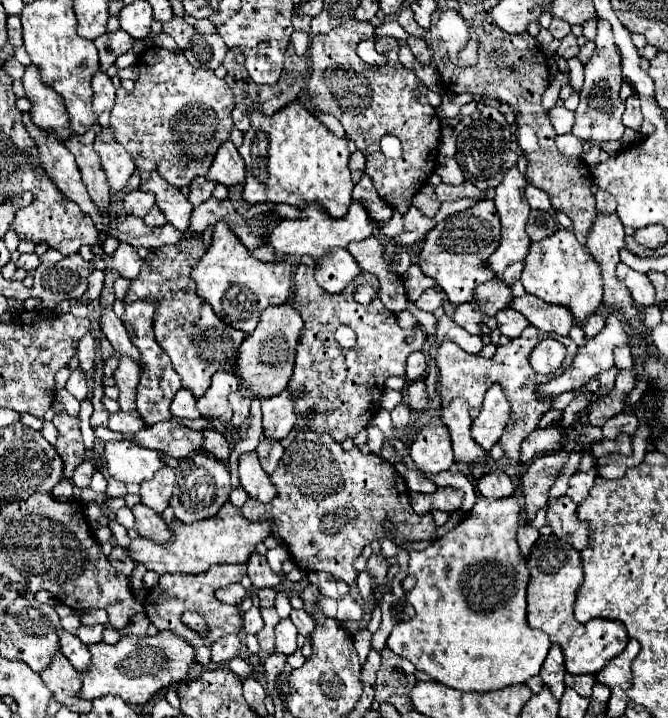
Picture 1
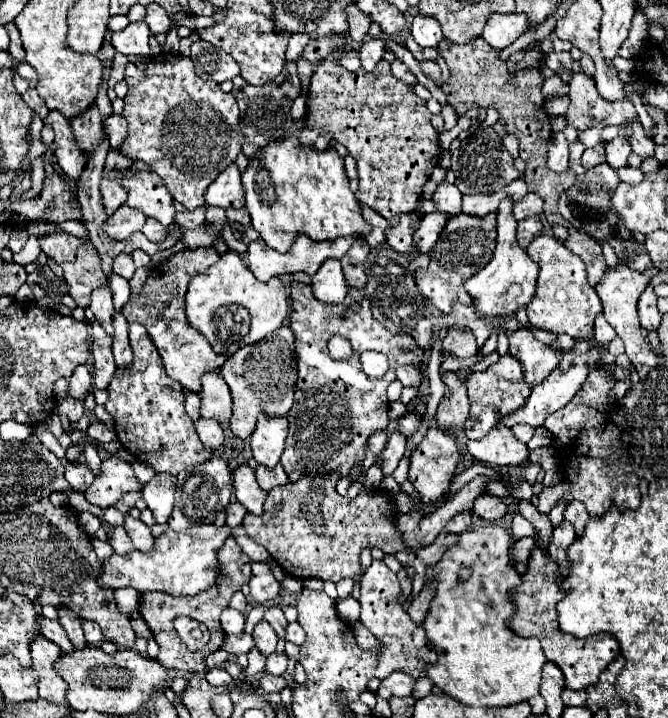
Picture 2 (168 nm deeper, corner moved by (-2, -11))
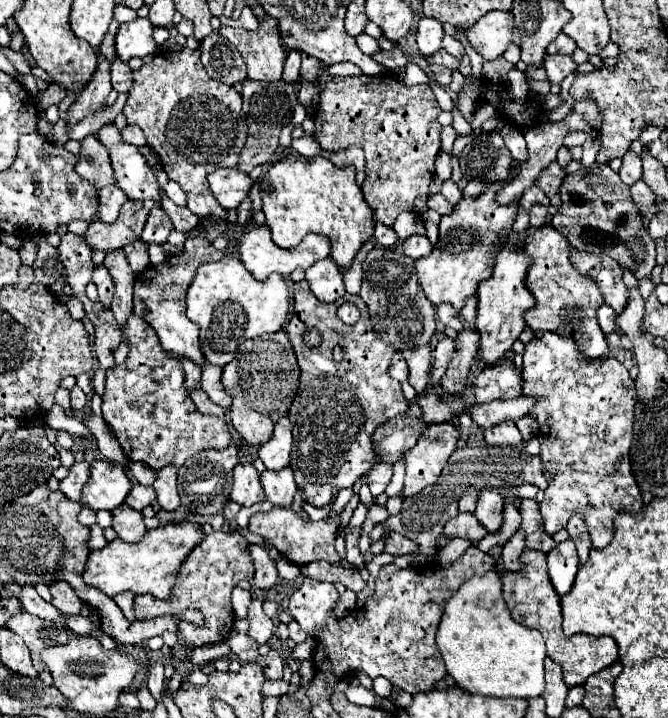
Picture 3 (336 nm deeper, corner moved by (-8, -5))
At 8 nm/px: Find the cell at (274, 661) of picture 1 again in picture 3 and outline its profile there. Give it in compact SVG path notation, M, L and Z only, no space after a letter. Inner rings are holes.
M277 679L277 681L267 681L263 685L263 693L265 695L285 695L289 691L289 683L283 681L283 679Z

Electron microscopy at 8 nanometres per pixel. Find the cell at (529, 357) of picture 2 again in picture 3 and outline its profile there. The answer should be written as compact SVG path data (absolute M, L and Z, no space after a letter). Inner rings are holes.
M543 333L533 337L523 351L523 395L537 395L543 401L535 405L531 415L539 423L539 441L541 441L541 459L543 459L543 475L549 483L545 489L545 499L539 503L539 511L543 515L545 531L553 535L555 531L567 527L571 513L583 513L591 541L595 549L603 549L615 531L615 515L619 511L637 513L643 507L641 489L635 485L635 475L629 465L629 447L633 439L633 409L637 403L635 383L629 377L627 369L615 359L595 359L587 361L573 337L563 337L557 333Z

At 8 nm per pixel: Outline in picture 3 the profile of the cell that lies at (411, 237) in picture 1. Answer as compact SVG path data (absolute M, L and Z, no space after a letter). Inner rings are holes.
M403 211L395 225L393 225L393 231L399 235L401 241L405 241L409 235L425 235L425 225L423 225L423 217L415 211Z

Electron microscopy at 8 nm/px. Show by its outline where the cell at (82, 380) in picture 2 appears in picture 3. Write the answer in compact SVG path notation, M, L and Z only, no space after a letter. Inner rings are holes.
M75 385L71 389L71 407L73 407L73 411L81 411L81 409L85 409L85 405L87 405L87 395Z

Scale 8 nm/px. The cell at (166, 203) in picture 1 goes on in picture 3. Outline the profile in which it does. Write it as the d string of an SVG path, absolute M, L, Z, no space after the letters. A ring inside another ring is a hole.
M111 123L99 129L97 139L107 147L117 185L127 193L127 197L135 201L151 199L159 205L161 185L139 149L119 141L119 129Z

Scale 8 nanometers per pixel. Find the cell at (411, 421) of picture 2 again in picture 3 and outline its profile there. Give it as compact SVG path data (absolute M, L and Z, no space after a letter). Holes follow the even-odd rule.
M307 281L295 283L293 293L293 315L285 331L289 333L301 367L301 385L289 409L295 437L295 445L291 451L291 469L295 473L297 487L305 493L305 499L315 507L323 507L339 489L353 487L353 483L375 465L375 451L379 455L379 461L395 463L407 449L415 445L429 423L421 419L423 411L417 403L409 405L405 401L399 381L391 379L391 375L387 373L395 347L387 345L387 341L383 341L373 331L369 307L359 295L345 293L341 297L341 303L351 301L361 311L361 319L357 325L345 325L335 313L341 303L321 303L311 293ZM311 327L317 329L321 335L321 343L317 347L309 347L303 341L305 331ZM335 345L343 345L343 351L359 349L359 361L353 361L349 359L349 355L345 355L345 359L337 363L333 359ZM383 423L387 425L379 427ZM371 437L375 447L371 445Z

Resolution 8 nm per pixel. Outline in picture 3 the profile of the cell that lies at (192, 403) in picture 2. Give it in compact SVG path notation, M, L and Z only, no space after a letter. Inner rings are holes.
M181 361L183 363L183 369L185 369L185 389L187 391L193 391L193 389L199 389L199 377L201 377L201 367L191 363L191 361Z

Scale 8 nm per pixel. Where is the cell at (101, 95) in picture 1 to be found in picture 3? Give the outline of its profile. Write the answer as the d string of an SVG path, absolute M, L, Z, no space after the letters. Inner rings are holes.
M127 125L125 129L121 129L121 139L123 139L123 143L129 143L129 145L137 145L137 147L145 145L145 135L137 125L133 125L133 127Z

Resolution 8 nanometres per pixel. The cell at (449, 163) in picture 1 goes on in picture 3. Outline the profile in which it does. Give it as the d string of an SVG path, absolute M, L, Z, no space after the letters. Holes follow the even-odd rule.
M437 193L437 195L429 195L429 199L427 199L427 207L429 207L429 209L435 209L435 211L441 213L441 215L447 215L447 213L453 211L453 205L451 205L441 193Z

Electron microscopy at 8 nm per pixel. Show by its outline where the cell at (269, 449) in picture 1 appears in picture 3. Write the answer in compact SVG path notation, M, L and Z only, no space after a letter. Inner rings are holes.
M283 467L281 471L263 471L261 485L267 493L267 499L263 503L255 505L255 511L269 511L277 505L289 507L295 491L297 491L291 467Z

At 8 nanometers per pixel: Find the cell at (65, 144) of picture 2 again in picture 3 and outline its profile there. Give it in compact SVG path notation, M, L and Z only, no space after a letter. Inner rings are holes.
M87 135L83 139L77 157L79 157L79 161L75 163L75 171L81 177L85 177L91 185L101 189L105 185L115 183L107 149L99 143L99 139L95 135Z

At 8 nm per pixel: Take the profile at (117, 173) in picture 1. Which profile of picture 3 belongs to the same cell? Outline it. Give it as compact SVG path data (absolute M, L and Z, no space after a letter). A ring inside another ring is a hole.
M119 185L103 187L99 191L99 219L105 223L113 223L125 201L127 201L127 195L119 189Z

